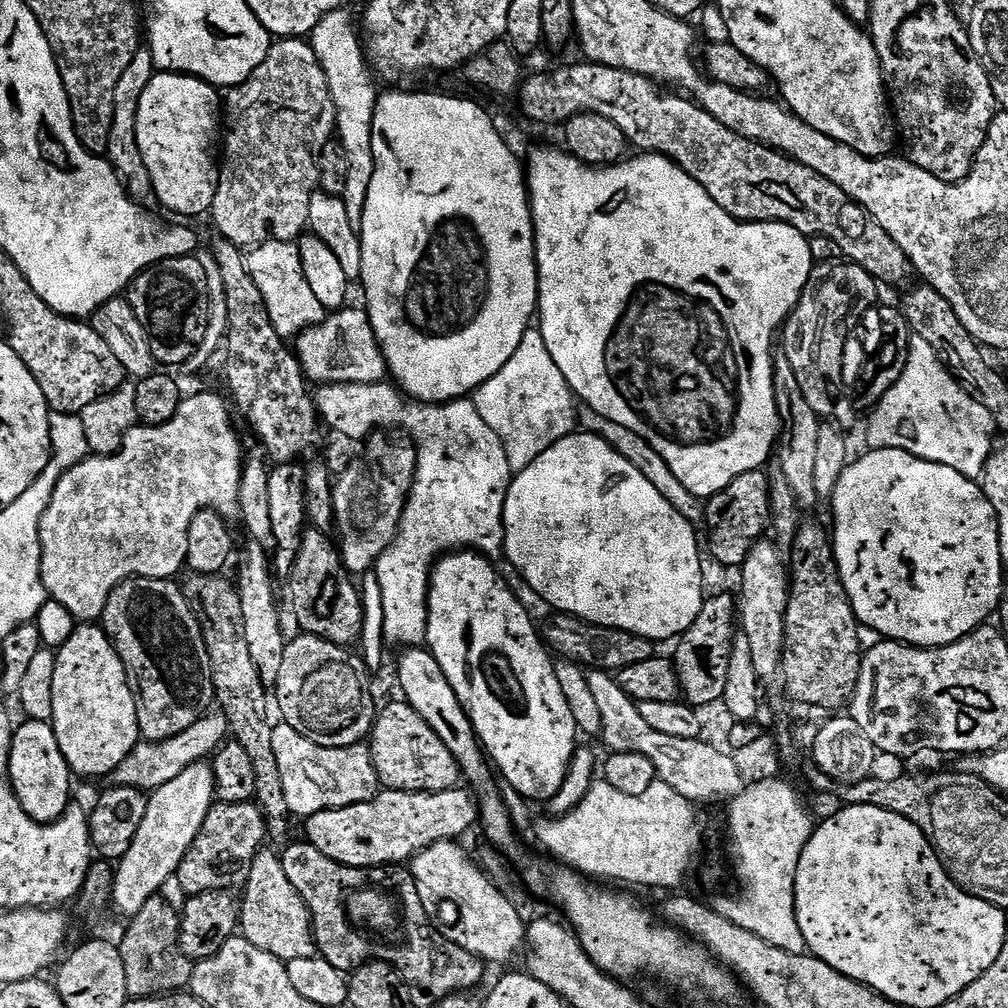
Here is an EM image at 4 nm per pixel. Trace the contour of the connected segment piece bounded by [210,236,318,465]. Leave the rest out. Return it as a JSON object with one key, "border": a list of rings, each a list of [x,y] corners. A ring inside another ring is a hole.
{"border":[[[218,236],[215,239],[213,244],[210,244],[210,251],[221,271],[228,307],[228,326],[224,343],[226,363],[222,380],[225,380],[239,412],[266,450],[269,456],[267,459],[275,465],[289,464],[297,461],[297,457],[306,453],[316,440],[318,413],[315,403],[310,392],[306,390],[307,383],[300,371],[298,359],[289,347],[287,350],[285,346],[287,343],[277,334],[269,320],[265,304],[262,302],[262,294],[259,293],[258,286],[254,285],[254,280],[250,278],[243,251],[224,237]]]}

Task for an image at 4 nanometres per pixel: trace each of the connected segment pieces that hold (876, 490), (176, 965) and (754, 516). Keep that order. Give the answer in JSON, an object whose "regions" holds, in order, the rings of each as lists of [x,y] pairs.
{"regions":[[[[874,448],[865,453],[865,456],[860,456],[857,460],[855,457],[844,469],[838,478],[836,489],[832,491],[830,497],[830,503],[832,503],[832,528],[830,527],[832,559],[857,621],[865,629],[868,627],[870,631],[877,632],[880,635],[877,637],[883,638],[885,641],[906,644],[914,648],[941,648],[958,642],[963,636],[970,636],[975,628],[981,627],[987,621],[984,619],[991,612],[993,615],[999,609],[1004,596],[1002,588],[1006,566],[1000,557],[998,518],[994,514],[994,508],[990,506],[990,502],[984,496],[983,487],[975,479],[958,474],[958,470],[950,470],[950,466],[926,462],[906,450]]],[[[160,894],[150,897],[138,914],[129,919],[122,942],[118,944],[125,967],[126,990],[131,999],[174,994],[183,991],[192,981],[195,965],[180,950],[181,917],[162,897]]],[[[763,471],[747,472],[734,478],[726,490],[707,497],[702,508],[702,520],[708,523],[708,548],[718,563],[732,570],[739,569],[752,545],[765,535],[770,524],[768,481]]]]}

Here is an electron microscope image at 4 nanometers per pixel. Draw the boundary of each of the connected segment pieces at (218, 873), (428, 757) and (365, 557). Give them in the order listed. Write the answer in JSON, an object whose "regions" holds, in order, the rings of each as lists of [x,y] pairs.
{"regions":[[[[249,802],[246,804],[222,804],[213,803],[212,808],[206,814],[206,820],[202,822],[202,828],[198,830],[198,836],[182,858],[180,868],[174,875],[175,883],[180,883],[180,888],[188,896],[197,896],[203,892],[227,892],[239,889],[248,881],[250,866],[254,858],[265,847],[266,841],[266,817],[259,804]]],[[[407,702],[388,704],[376,713],[370,733],[374,770],[381,785],[394,792],[441,792],[457,787],[462,777],[460,767],[442,746],[442,738],[426,726],[426,722]]],[[[377,430],[368,436],[362,444],[364,449],[353,455],[348,469],[339,473],[332,484],[334,532],[340,535],[338,552],[344,568],[352,574],[364,572],[367,568],[369,571],[388,548],[400,521],[404,501],[408,499],[408,491],[416,478],[416,445],[403,435],[388,434]]]]}

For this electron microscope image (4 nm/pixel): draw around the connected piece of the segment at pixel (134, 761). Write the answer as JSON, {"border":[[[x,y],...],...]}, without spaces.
{"border":[[[216,710],[211,714],[205,714],[193,728],[174,738],[137,744],[134,751],[116,767],[116,771],[110,777],[111,783],[122,788],[141,790],[161,788],[166,786],[166,782],[174,782],[174,778],[178,778],[178,774],[182,774],[182,770],[186,770],[190,765],[207,761],[229,739],[229,736],[228,719],[223,712]]]}

